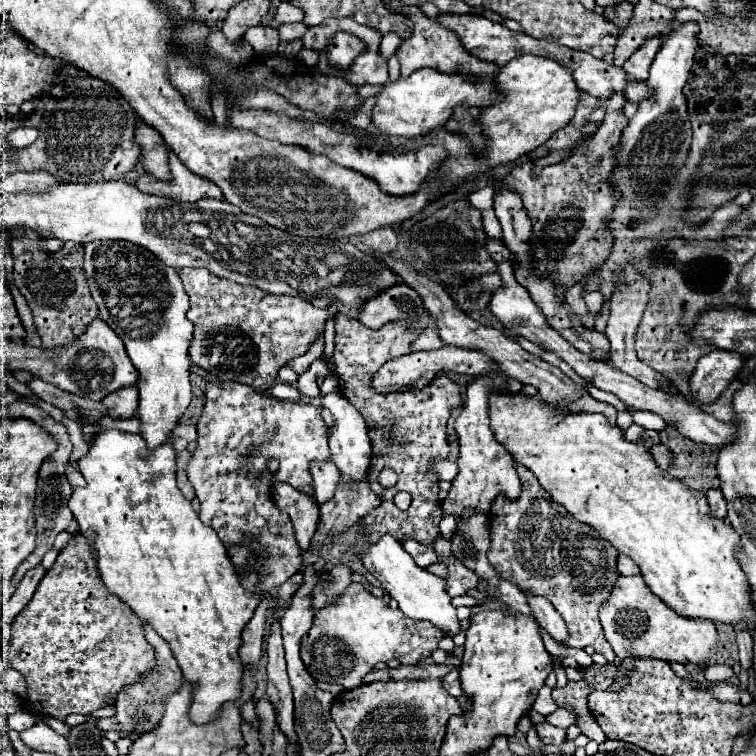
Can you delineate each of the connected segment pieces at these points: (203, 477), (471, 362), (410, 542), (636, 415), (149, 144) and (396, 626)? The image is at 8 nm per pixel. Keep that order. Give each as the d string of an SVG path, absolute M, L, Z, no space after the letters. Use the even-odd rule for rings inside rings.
M226 381L222 387L208 383L206 385L206 405L202 409L202 415L198 419L198 447L194 451L188 463L188 479L196 489L196 495L202 503L200 519L202 523L210 525L222 543L238 543L242 535L262 535L262 545L270 547L270 563L266 563L266 583L262 583L262 589L270 591L274 587L280 587L288 577L292 577L298 567L302 565L300 549L294 539L294 529L290 523L290 517L280 513L274 505L270 491L276 481L290 483L292 487L310 493L312 491L312 477L310 477L310 463L312 461L324 461L330 459L328 451L328 427L320 417L320 411L312 405L302 405L294 401L280 401L270 395L260 395L250 387L230 383ZM274 457L280 463L280 469L272 475L266 469L266 461Z
M442 347L438 351L420 351L420 353L408 353L402 355L398 359L392 359L388 363L384 363L380 367L380 371L370 379L370 389L374 389L380 395L388 395L388 393L398 393L398 391L418 391L424 389L426 385L430 385L430 381L440 373L456 373L456 375L482 375L482 371L486 371L486 367L498 367L488 355L480 353L480 351L468 351L468 349L460 349L460 347Z
M400 539L400 545L412 555L412 559L416 561L418 567L428 567L428 565L436 563L436 555L430 545L422 545L414 539Z
M630 407L628 413L632 415L634 423L638 423L638 425L642 425L642 427L646 427L646 429L656 429L656 431L660 431L660 429L666 427L664 419L662 419L660 415L656 415L656 413L652 413L652 411L640 411L640 409Z
M138 121L138 131L136 139L142 147L142 157L140 163L144 171L150 171L152 175L158 175L158 179L170 179L170 169L168 169L168 147L160 133L152 129L150 125Z
M352 583L334 607L322 607L322 611L318 611L310 631L302 637L300 657L316 681L356 689L362 685L362 677L370 673L376 663L398 659L404 665L416 665L438 649L442 637L442 629L428 621L406 617L400 609L392 609L384 599L374 597L360 583Z

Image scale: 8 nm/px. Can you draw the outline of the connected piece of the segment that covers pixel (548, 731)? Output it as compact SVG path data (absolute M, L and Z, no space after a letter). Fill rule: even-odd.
M548 721L536 725L536 731L538 731L538 737L542 739L542 743L546 743L546 745L562 745L566 741L566 729L554 727Z

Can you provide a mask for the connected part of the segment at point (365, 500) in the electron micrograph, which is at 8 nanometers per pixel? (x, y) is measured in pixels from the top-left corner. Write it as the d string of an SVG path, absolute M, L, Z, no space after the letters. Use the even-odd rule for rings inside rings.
M368 479L364 481L340 481L330 501L320 505L322 523L314 541L324 541L328 533L340 533L352 527L362 515L380 505L378 493L372 491Z

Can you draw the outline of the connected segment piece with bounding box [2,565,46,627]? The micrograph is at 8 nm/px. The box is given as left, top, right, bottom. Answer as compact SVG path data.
M38 565L38 567L30 569L30 571L24 575L24 579L20 581L16 593L8 599L8 603L6 603L4 611L2 611L2 627L12 625L14 619L16 619L16 615L30 603L30 599L32 599L34 591L36 591L38 583L42 581L44 573L46 573L46 571L42 569L42 565Z

